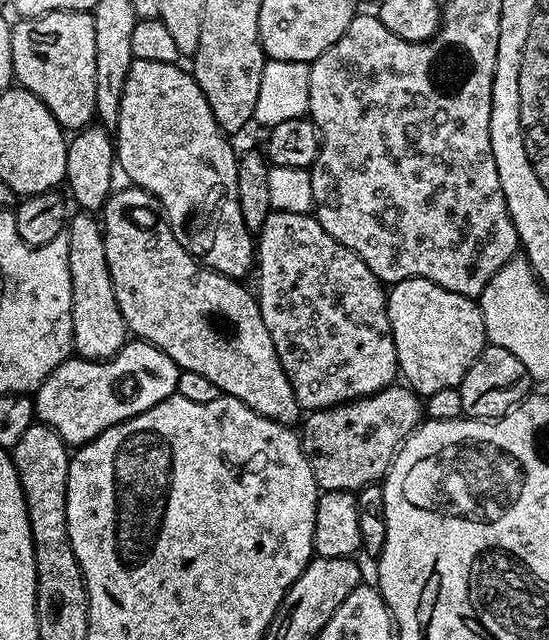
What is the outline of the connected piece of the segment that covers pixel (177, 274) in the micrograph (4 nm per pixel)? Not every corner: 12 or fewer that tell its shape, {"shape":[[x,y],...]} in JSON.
{"shape":[[125,185],[103,208],[126,328],[271,421],[302,418],[256,294]]}

